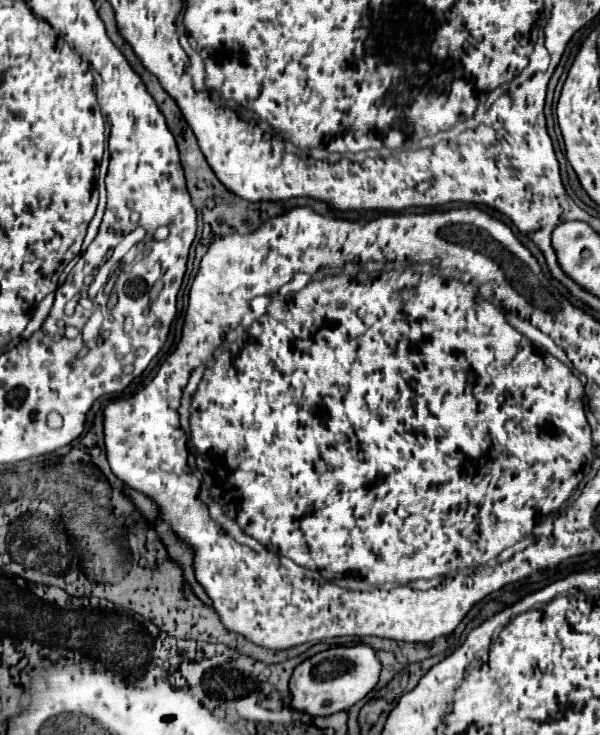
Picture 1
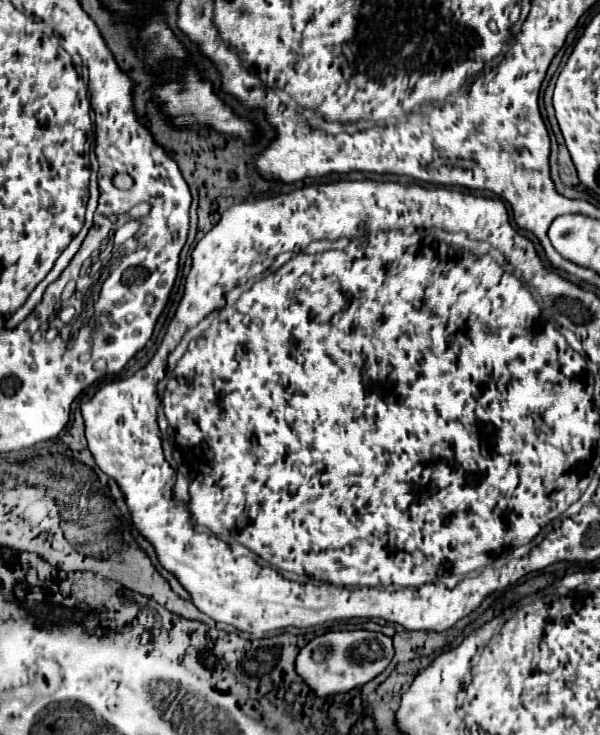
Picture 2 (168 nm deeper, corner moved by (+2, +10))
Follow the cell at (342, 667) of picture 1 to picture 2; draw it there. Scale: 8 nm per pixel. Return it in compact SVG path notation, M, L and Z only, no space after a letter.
M325 632L301 648L297 656L297 674L305 678L305 682L317 692L317 696L341 694L363 686L377 674L381 674L393 660L393 652L393 640L381 632Z

